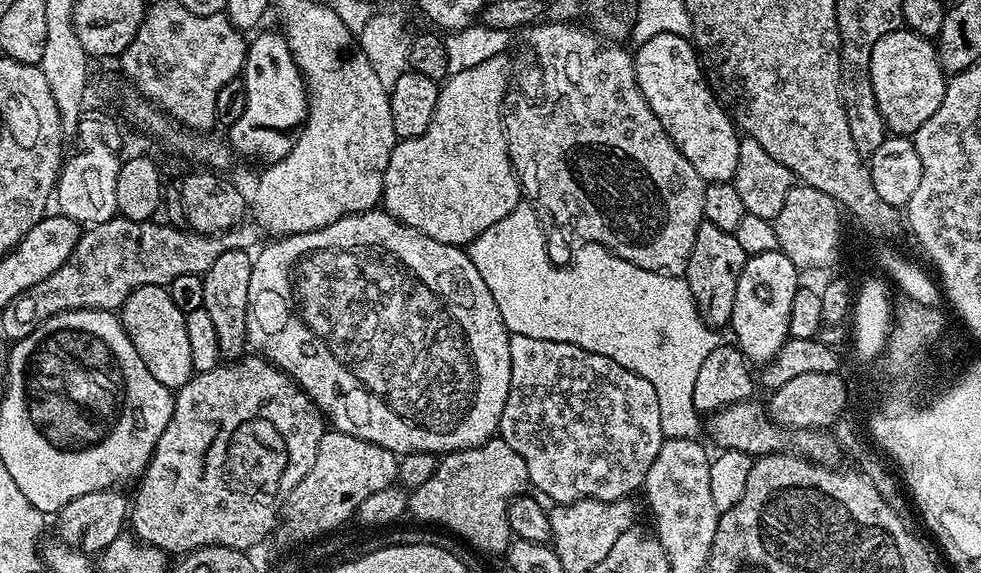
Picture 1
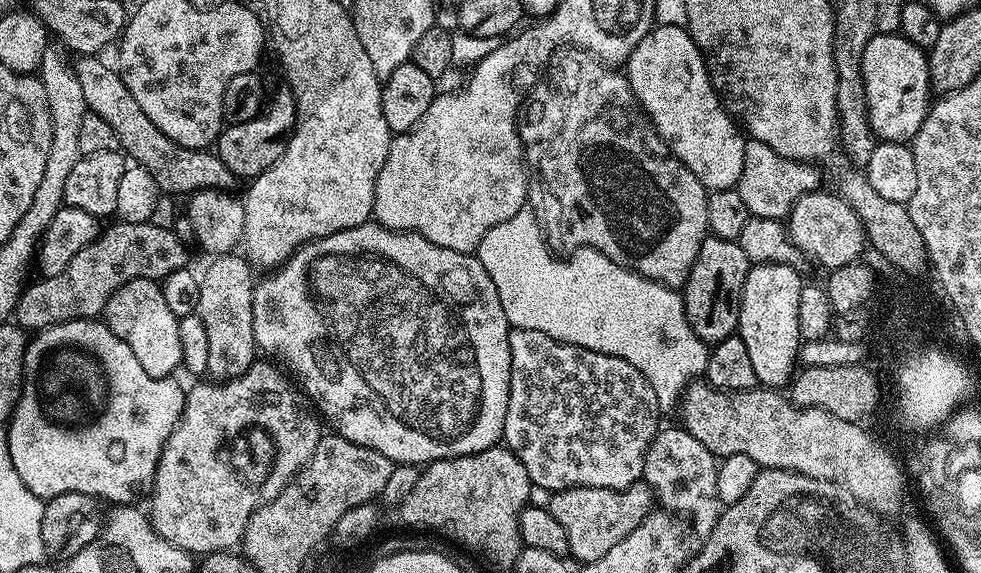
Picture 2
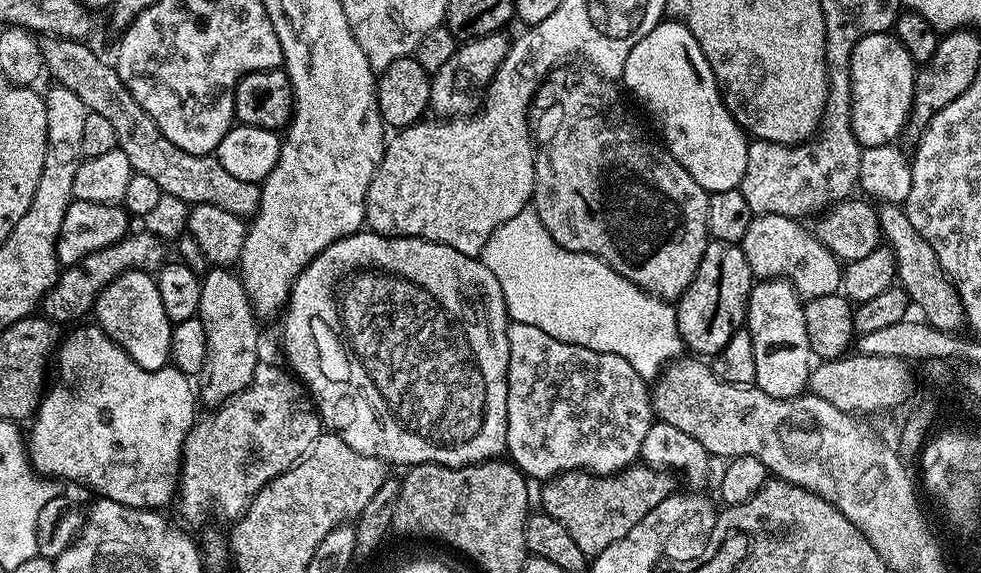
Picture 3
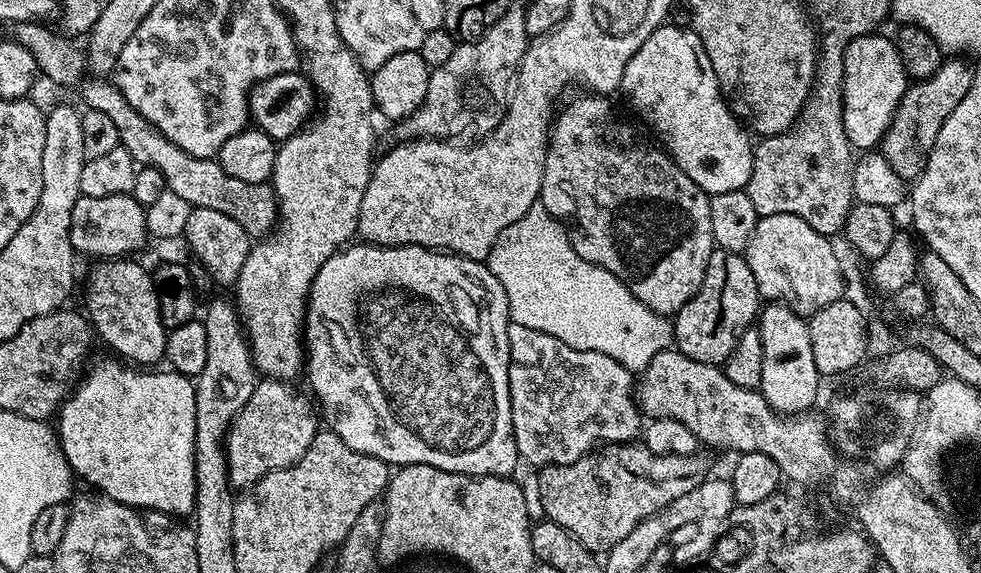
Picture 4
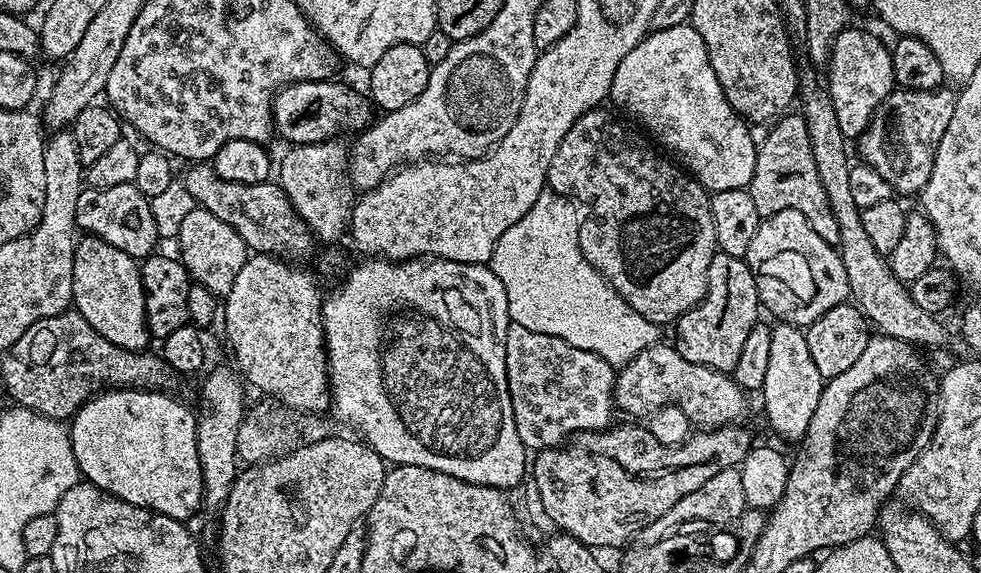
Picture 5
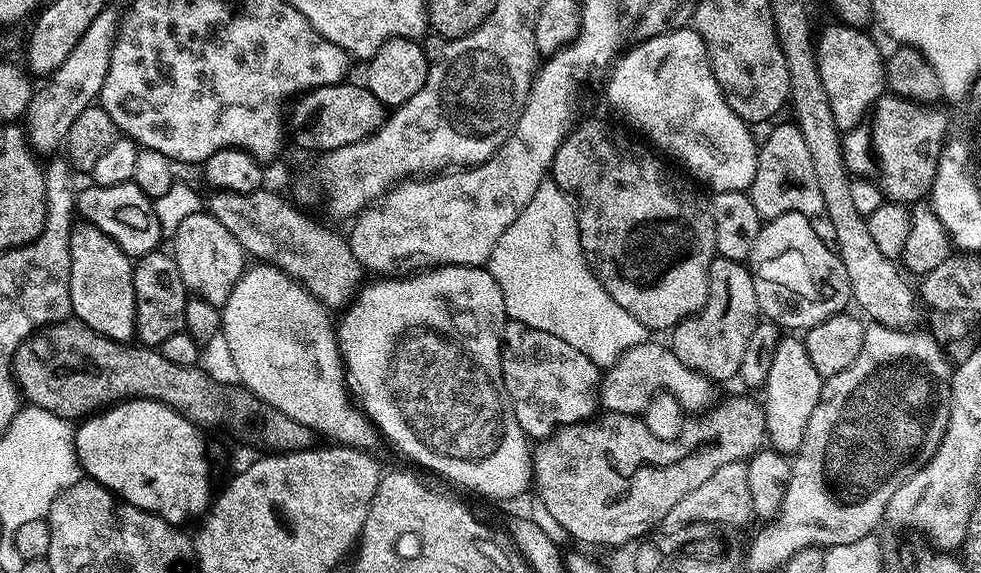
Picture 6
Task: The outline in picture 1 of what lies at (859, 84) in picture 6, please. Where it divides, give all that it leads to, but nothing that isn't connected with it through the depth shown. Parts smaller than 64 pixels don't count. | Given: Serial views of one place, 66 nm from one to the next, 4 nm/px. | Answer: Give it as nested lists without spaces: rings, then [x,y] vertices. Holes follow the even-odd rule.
[[[903,26],[895,28],[890,34],[882,34],[882,38],[874,42],[874,50],[870,54],[870,86],[874,86],[874,98],[878,102],[885,129],[897,136],[911,137],[922,126],[922,122],[926,122],[926,118],[930,118],[930,114],[942,106],[946,73],[940,65],[935,43]]]

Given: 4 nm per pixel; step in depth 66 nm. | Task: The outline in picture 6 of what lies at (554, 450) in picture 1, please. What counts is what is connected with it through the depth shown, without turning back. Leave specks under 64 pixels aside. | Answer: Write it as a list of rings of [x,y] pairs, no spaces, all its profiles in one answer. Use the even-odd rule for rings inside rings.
[[[508,320],[502,329],[500,369],[518,426],[533,441],[545,439],[559,426],[586,420],[598,408],[596,387],[601,369],[582,350],[574,350],[549,332]]]

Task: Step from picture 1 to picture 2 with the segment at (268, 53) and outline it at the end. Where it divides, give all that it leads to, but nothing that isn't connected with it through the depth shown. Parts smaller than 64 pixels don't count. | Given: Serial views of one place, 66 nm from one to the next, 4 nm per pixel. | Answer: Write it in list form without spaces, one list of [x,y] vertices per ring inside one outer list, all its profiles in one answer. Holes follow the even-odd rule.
[[[283,91],[277,94],[276,104],[269,103],[252,120],[241,124],[229,124],[221,131],[214,151],[237,178],[251,178],[262,174],[262,170],[270,167],[283,154],[284,139],[296,127],[296,100],[291,91]]]

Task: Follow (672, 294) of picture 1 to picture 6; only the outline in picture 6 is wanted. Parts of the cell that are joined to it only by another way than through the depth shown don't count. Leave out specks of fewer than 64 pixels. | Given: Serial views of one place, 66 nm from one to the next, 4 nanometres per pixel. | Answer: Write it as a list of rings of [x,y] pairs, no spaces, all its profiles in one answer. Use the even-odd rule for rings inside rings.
[[[541,182],[537,186],[518,218],[514,218],[502,238],[498,238],[498,246],[494,246],[494,254],[490,254],[486,267],[502,290],[508,320],[517,320],[531,328],[554,334],[554,338],[562,338],[562,342],[574,346],[574,350],[582,350],[582,354],[586,354],[597,366],[612,364],[621,353],[649,339],[649,329],[644,328],[634,314],[626,314],[626,310],[610,298],[607,290],[600,285],[600,279],[588,267],[580,245],[576,205],[569,193],[555,182]]]

